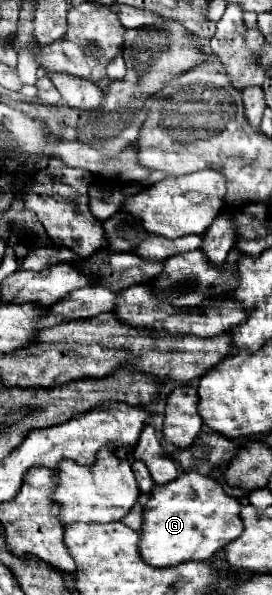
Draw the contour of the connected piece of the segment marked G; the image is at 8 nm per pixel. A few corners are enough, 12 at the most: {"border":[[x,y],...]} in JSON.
{"border":[[196,472],[154,486],[142,560],[172,568],[242,534],[236,498]]}

